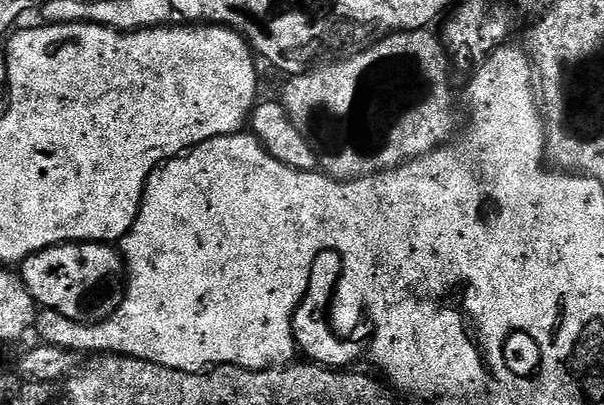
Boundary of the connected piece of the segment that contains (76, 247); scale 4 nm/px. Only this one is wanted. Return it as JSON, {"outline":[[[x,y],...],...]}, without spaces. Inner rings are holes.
{"outline":[[[63,242],[20,263],[19,273],[38,307],[86,324],[109,318],[125,298],[127,267],[116,245],[107,242]]]}

